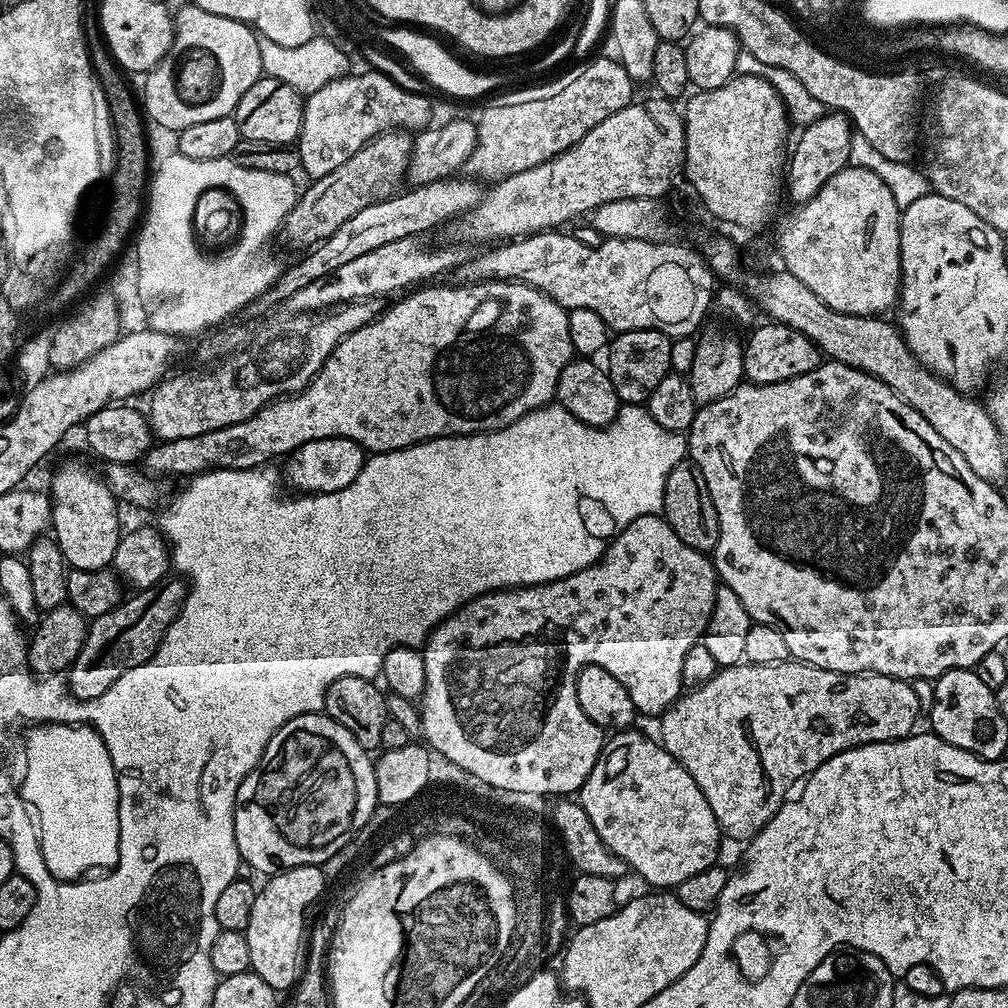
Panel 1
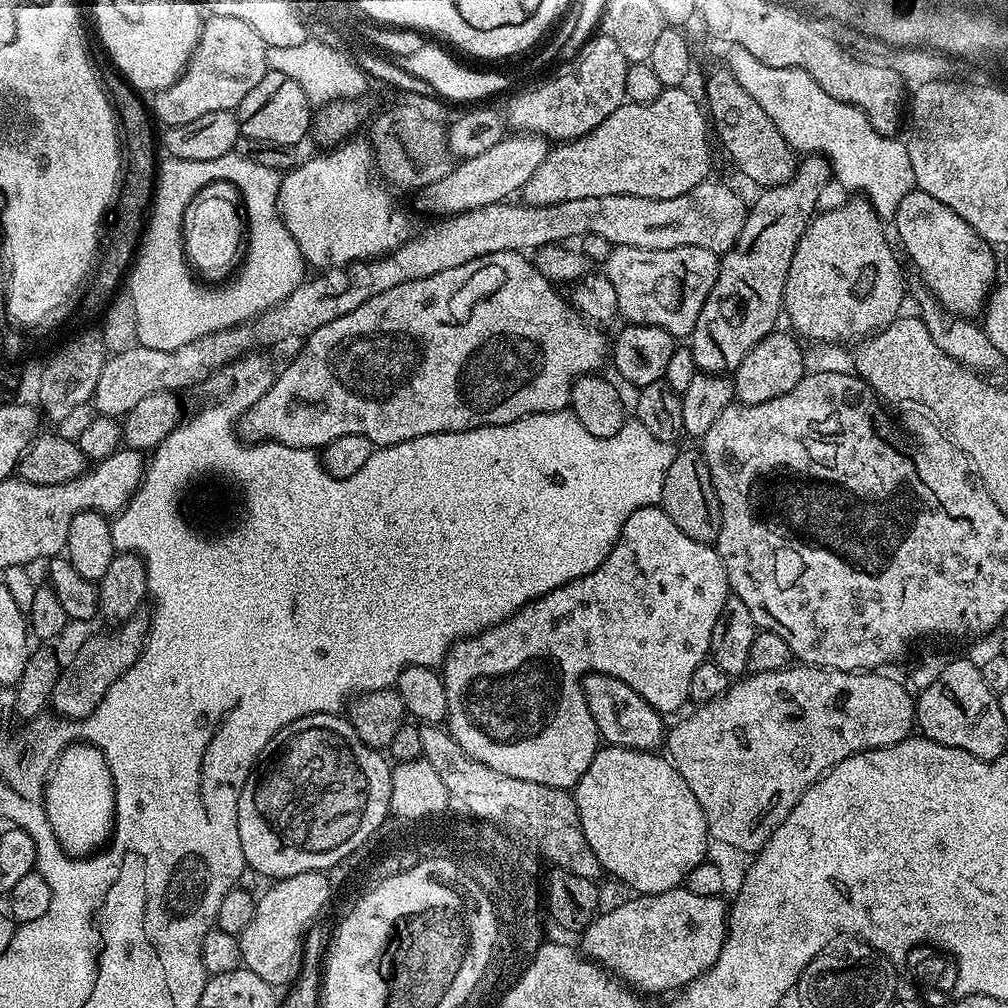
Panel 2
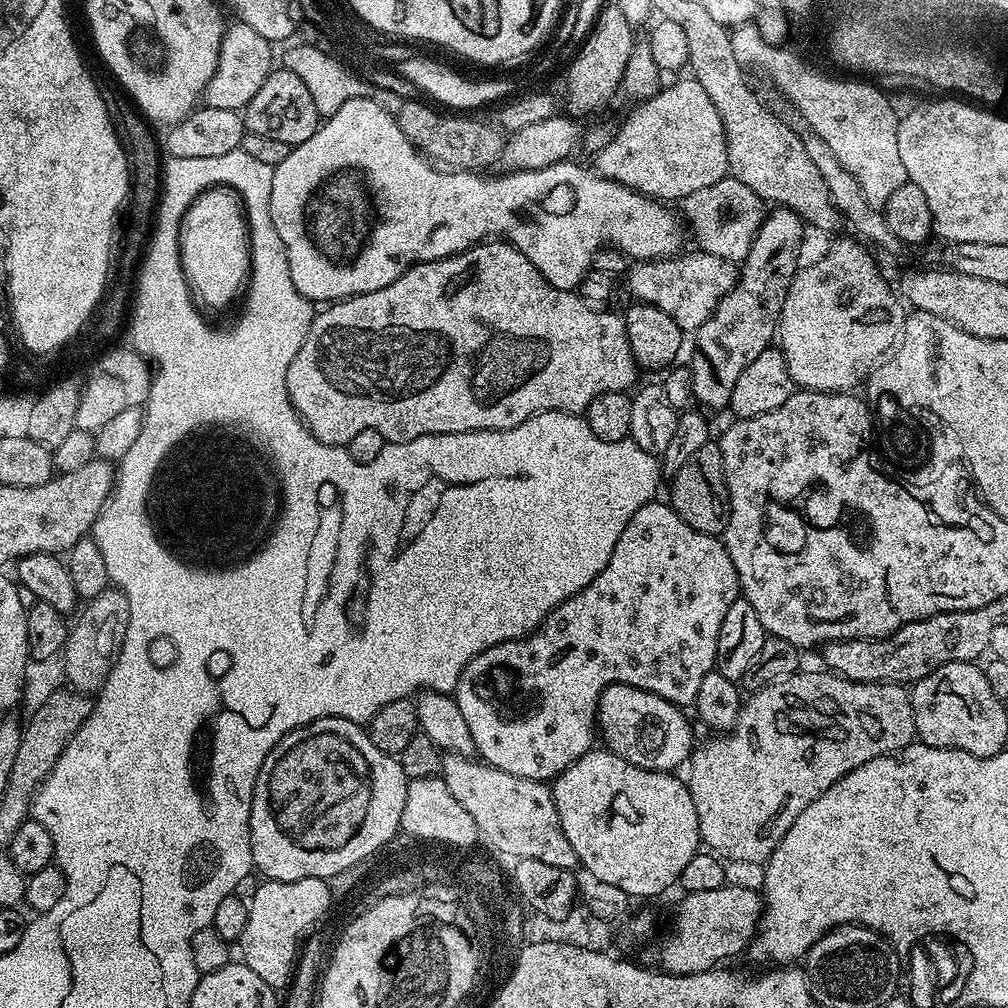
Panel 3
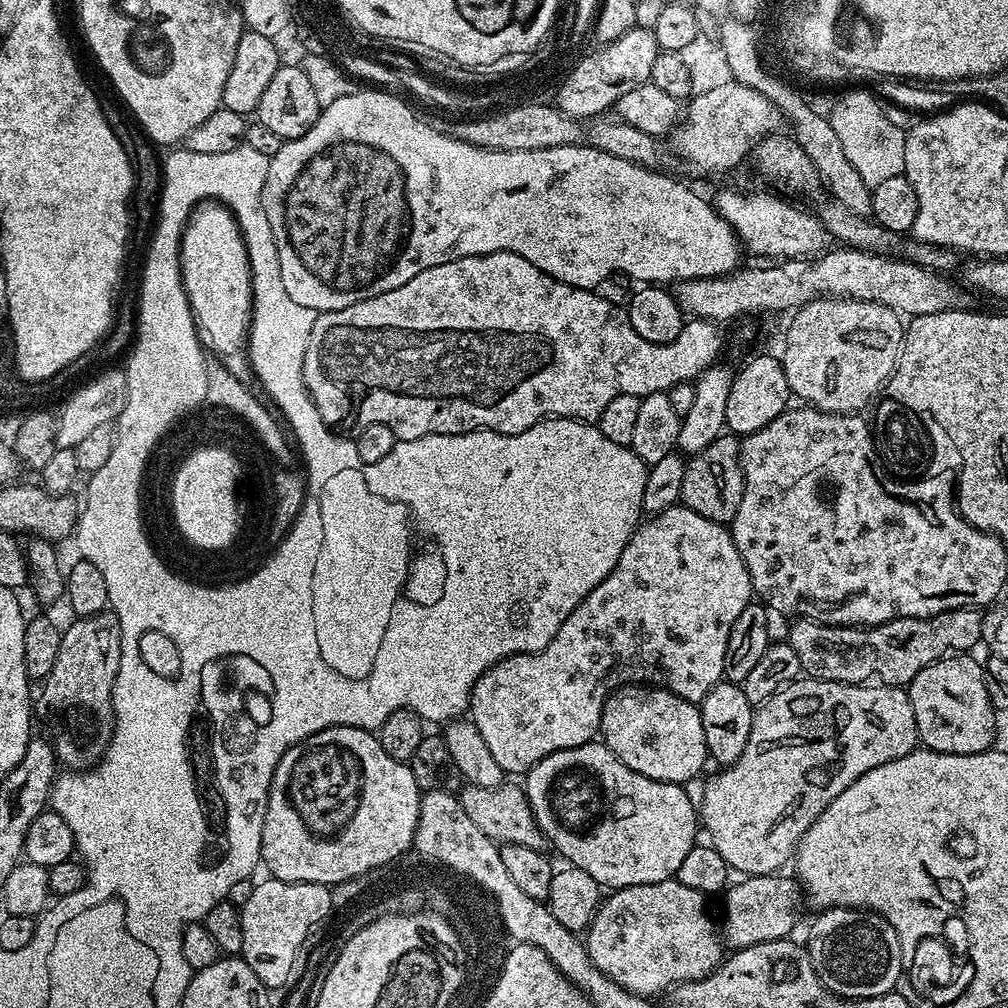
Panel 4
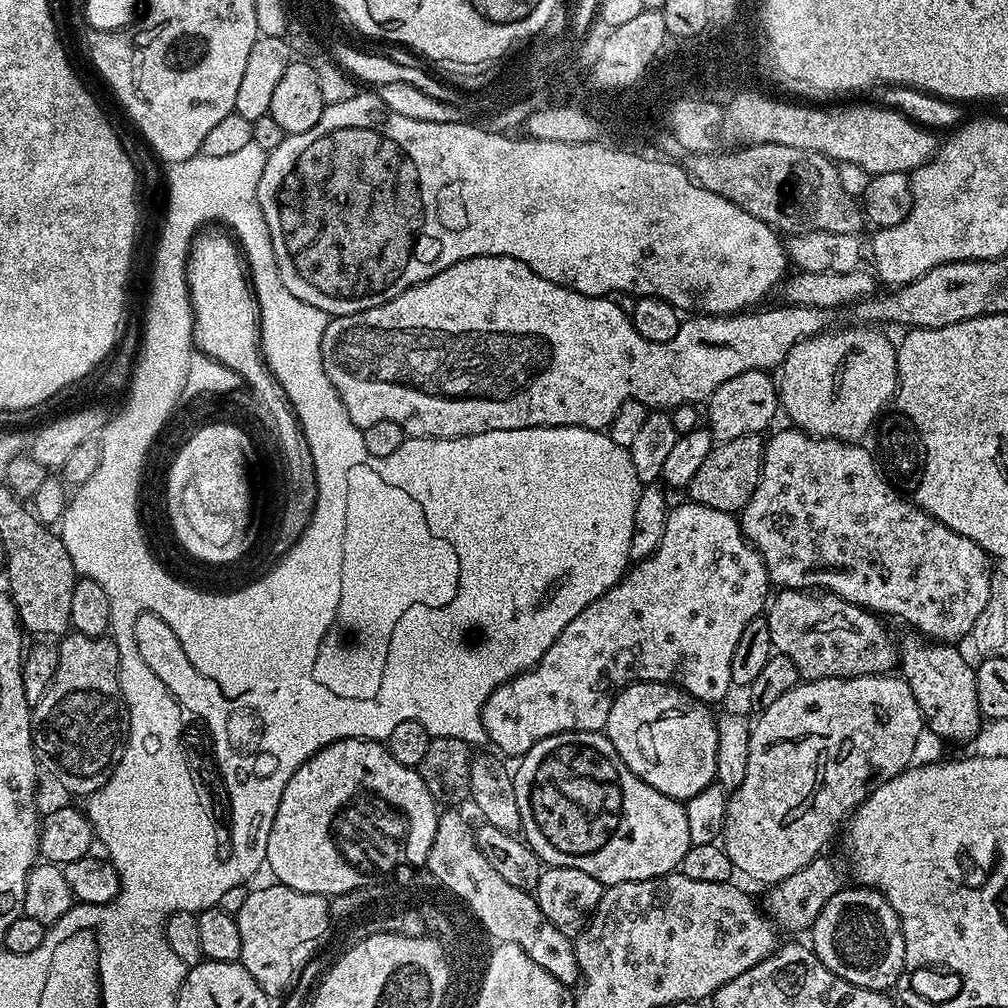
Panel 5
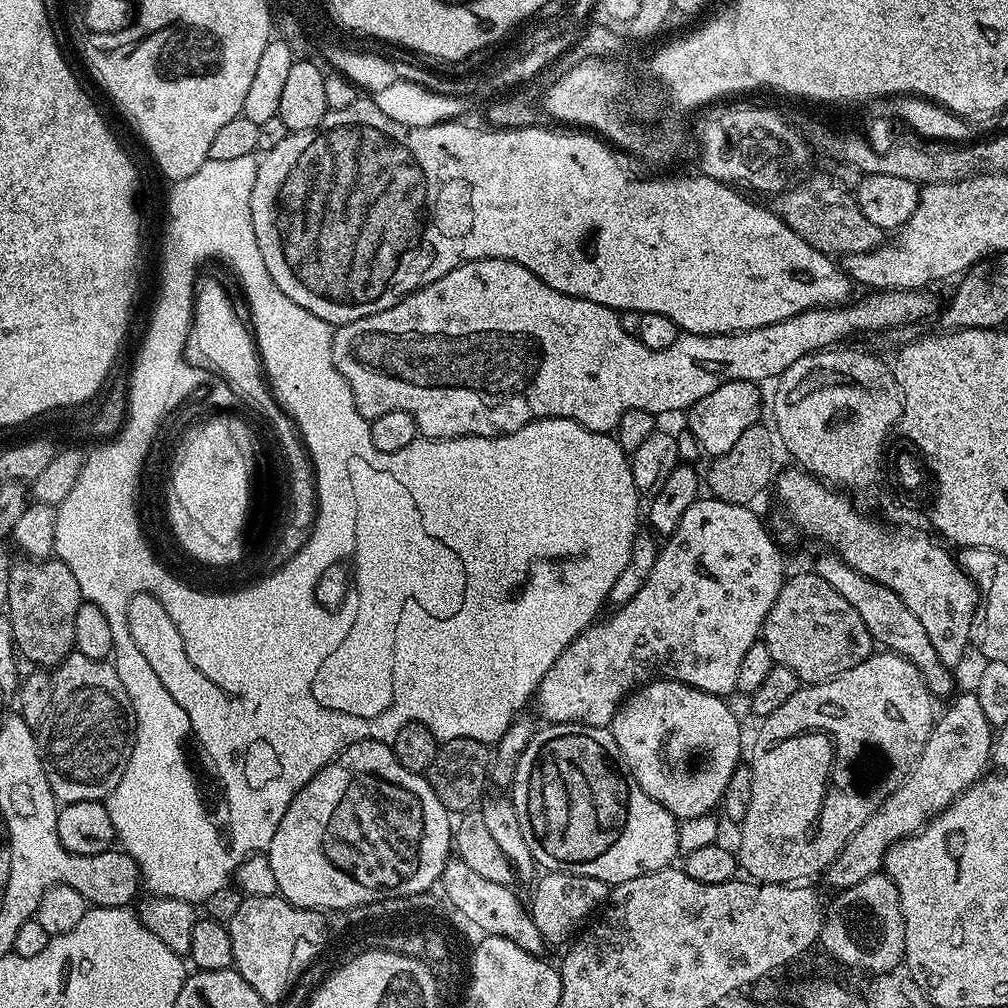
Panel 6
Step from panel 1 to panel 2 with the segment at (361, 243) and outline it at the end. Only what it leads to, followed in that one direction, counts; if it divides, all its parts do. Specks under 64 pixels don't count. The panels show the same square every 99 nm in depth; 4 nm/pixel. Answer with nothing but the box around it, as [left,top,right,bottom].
[416,132,550,218]

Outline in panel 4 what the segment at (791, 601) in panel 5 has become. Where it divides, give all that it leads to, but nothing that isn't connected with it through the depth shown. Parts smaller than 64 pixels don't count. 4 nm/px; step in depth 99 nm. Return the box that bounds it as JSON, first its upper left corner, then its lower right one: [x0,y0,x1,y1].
[786,608,982,686]

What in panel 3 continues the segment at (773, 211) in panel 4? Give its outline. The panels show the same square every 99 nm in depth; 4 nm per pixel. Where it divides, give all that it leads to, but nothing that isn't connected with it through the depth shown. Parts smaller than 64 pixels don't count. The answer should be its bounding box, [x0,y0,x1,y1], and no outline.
[682,174,766,262]

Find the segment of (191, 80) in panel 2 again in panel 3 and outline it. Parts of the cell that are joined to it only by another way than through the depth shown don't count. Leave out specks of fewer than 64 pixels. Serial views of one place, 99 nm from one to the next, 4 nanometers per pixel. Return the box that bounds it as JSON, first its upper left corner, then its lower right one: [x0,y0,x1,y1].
[202,22,274,110]

